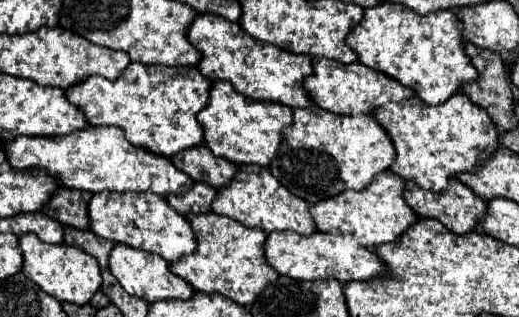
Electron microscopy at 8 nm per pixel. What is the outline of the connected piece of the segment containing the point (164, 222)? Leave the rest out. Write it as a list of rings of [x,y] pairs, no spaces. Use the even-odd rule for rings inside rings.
[[[99,192],[89,202],[89,228],[105,240],[121,242],[131,248],[159,254],[167,262],[175,262],[183,254],[195,250],[195,234],[185,216],[177,214],[163,196],[153,192]]]

